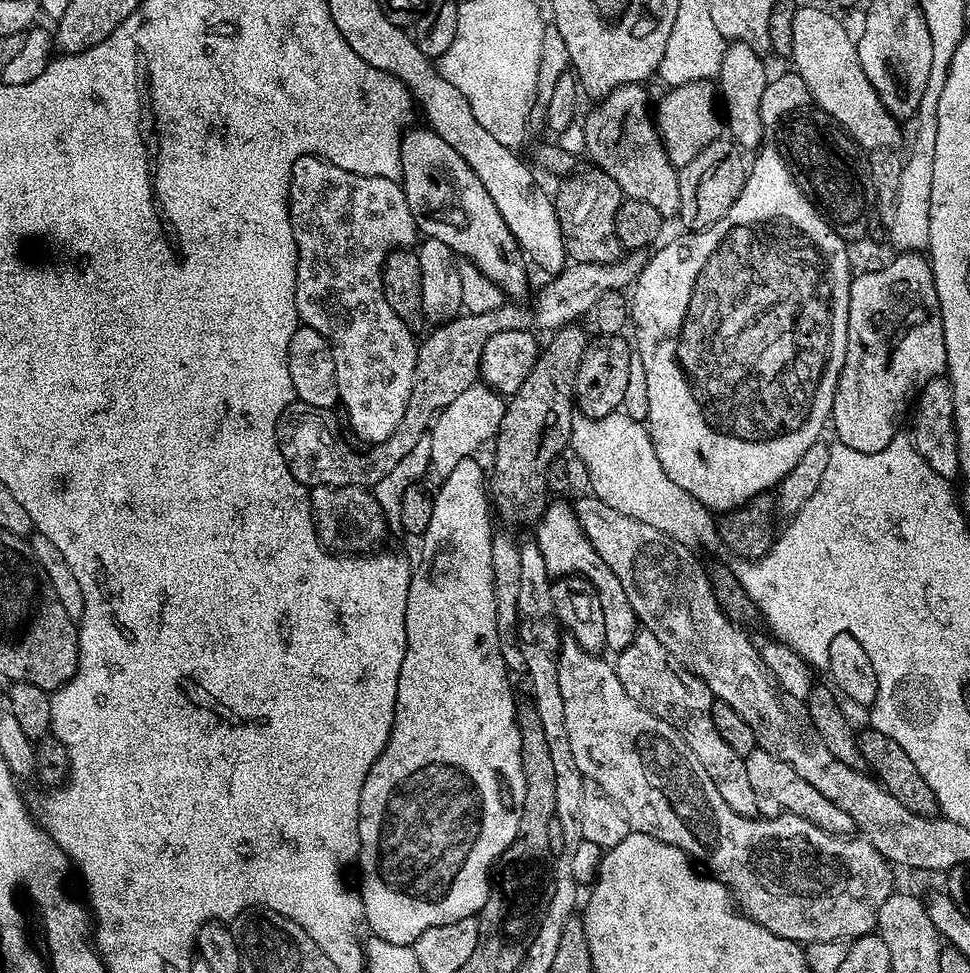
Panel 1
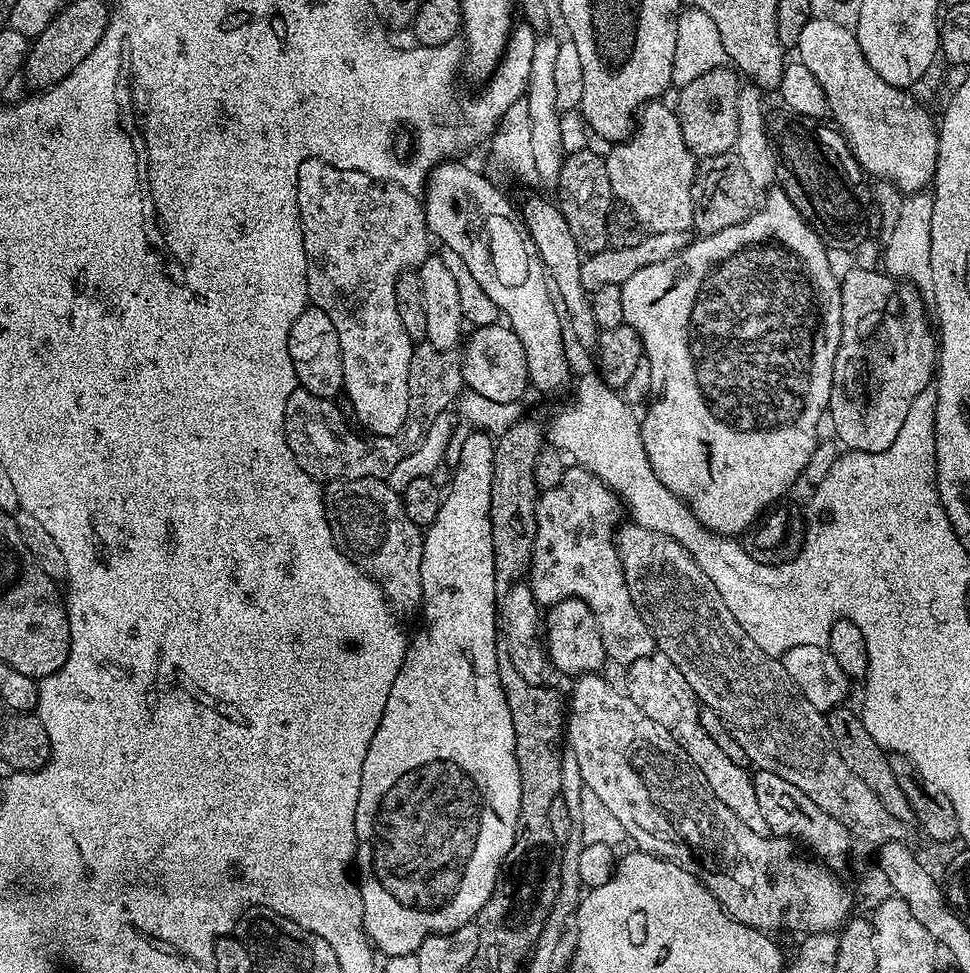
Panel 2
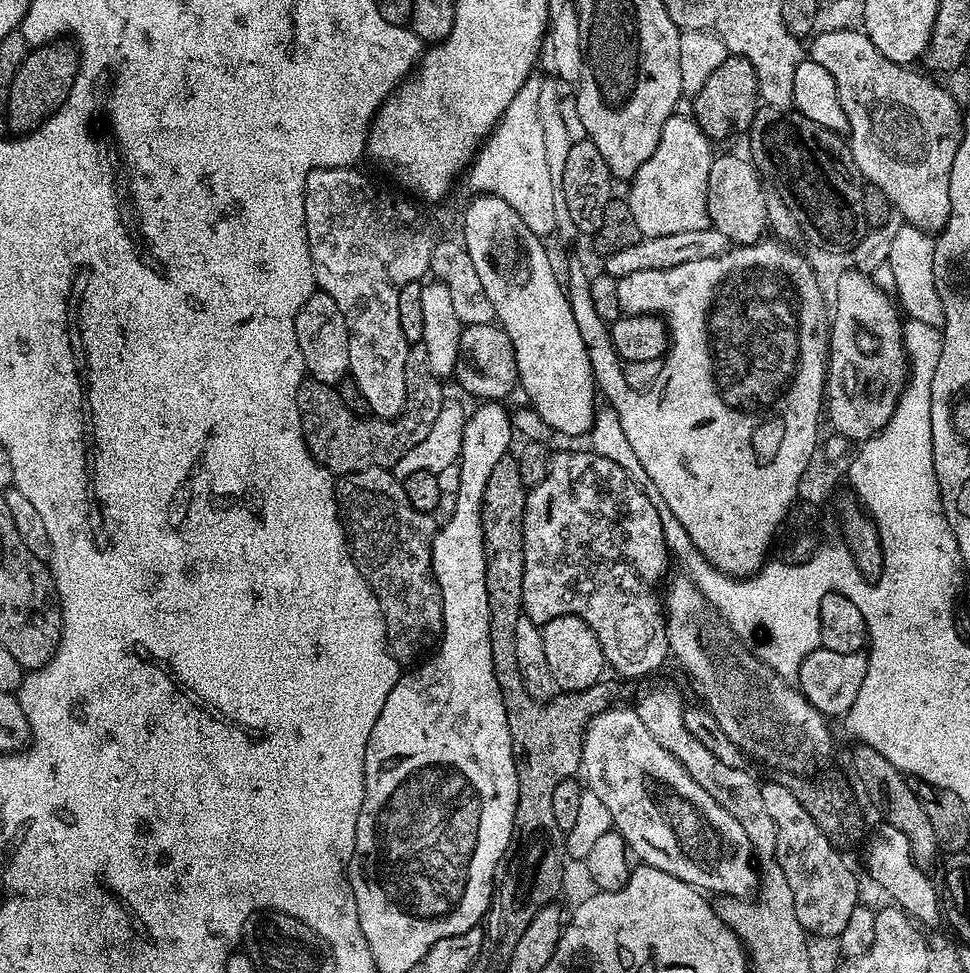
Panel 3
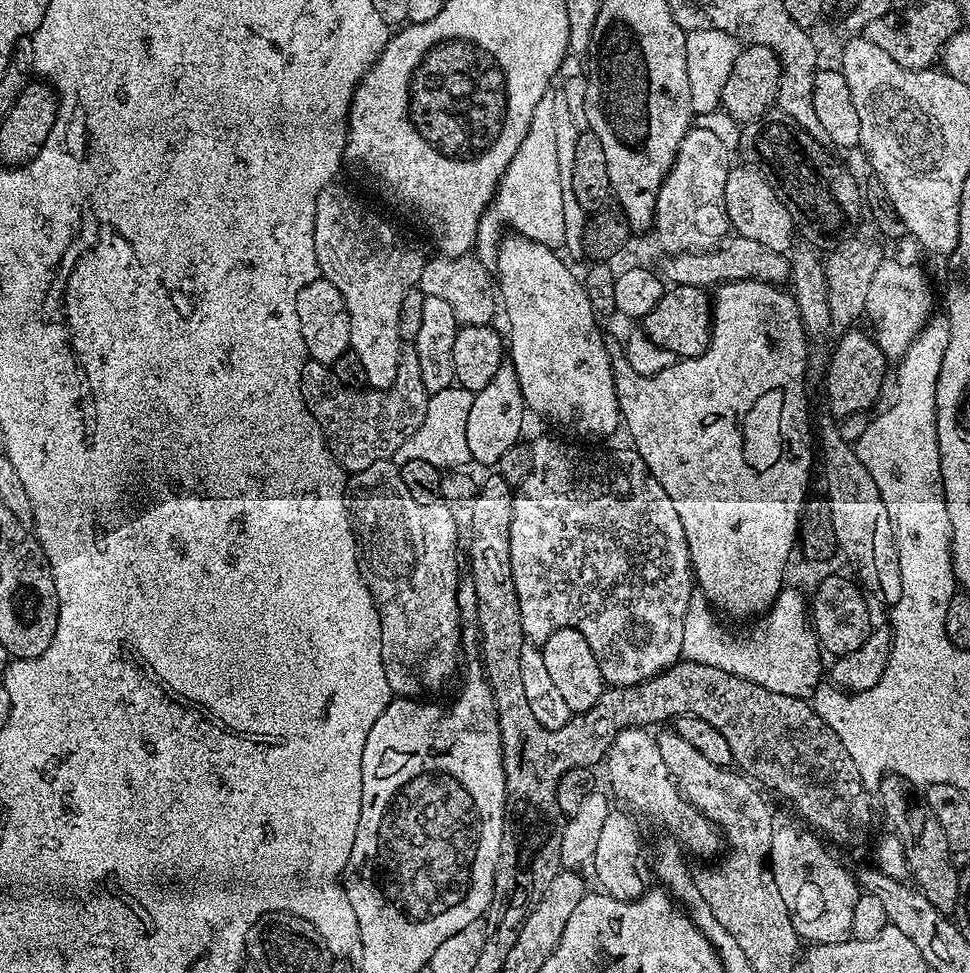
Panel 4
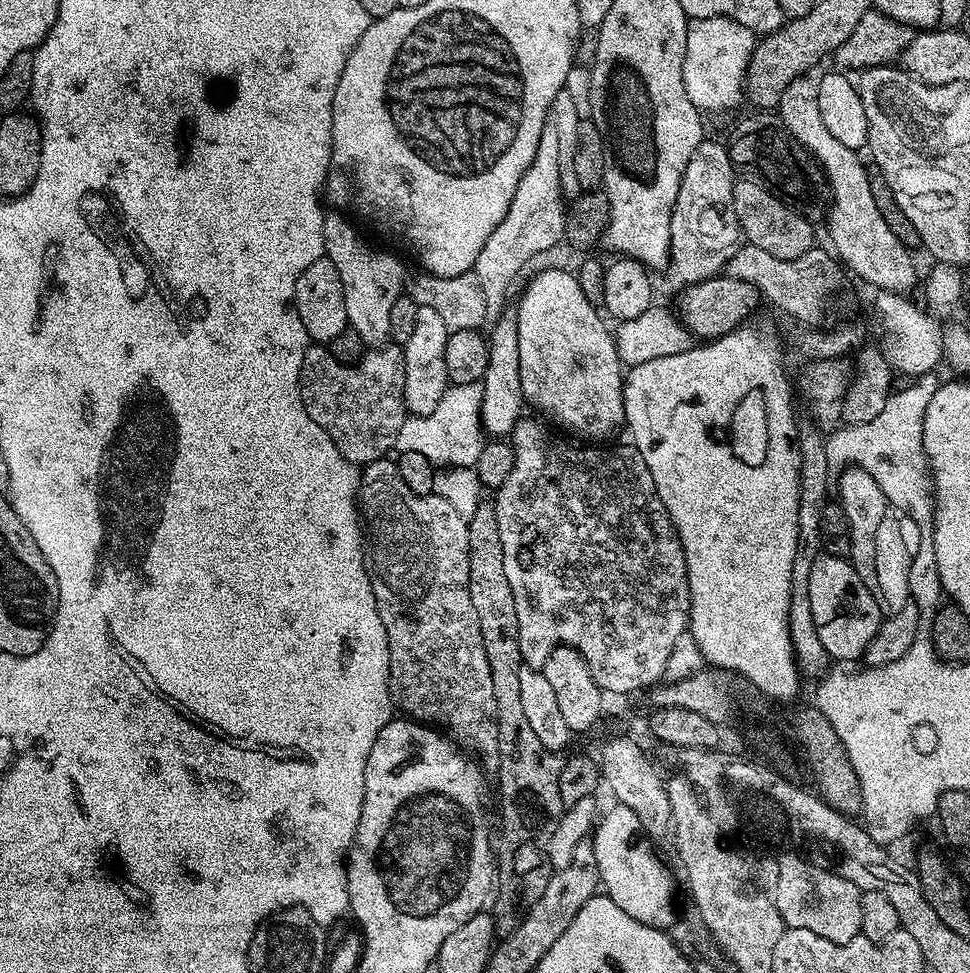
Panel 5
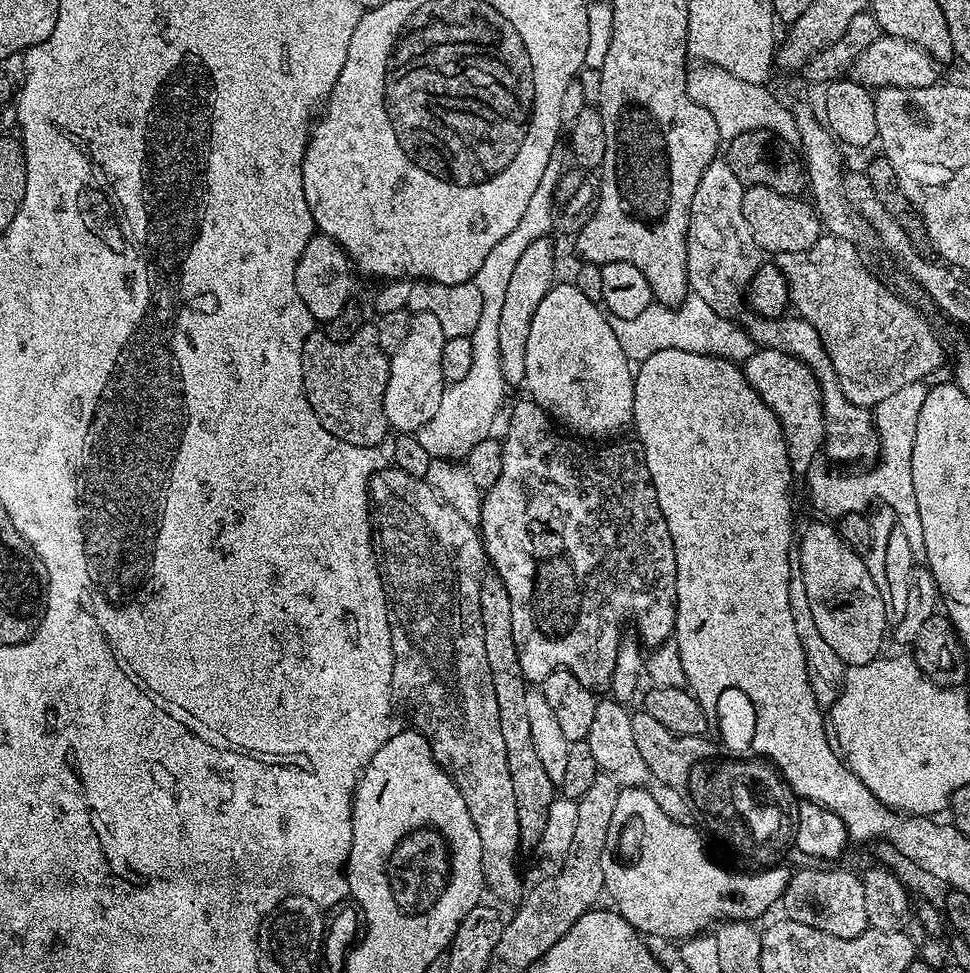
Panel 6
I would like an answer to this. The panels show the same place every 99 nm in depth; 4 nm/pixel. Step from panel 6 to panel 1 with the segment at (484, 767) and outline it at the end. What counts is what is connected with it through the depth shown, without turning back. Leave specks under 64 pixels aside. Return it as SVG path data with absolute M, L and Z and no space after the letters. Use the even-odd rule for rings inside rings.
M323 484L320 488L311 489L310 499L316 538L333 554L343 553L344 544L356 551L353 553L371 553L368 551L372 548L372 540L380 540L388 532L389 521L382 515L376 497L369 489L358 486L331 488Z

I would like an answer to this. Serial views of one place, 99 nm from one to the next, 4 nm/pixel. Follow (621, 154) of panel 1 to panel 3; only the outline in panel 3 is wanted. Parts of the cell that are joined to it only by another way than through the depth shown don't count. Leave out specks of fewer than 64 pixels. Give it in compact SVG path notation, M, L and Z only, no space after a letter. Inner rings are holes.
M680 115L666 118L654 154L642 162L627 185L630 214L634 214L634 222L638 222L641 237L683 234L685 230L702 230L710 224L708 183L714 144L691 115Z

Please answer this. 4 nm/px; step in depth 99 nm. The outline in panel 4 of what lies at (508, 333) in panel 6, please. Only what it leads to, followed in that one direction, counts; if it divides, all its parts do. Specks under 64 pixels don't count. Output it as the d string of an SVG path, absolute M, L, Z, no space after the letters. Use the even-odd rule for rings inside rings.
M510 362L498 366L494 378L487 384L486 390L478 390L472 397L470 418L466 422L466 442L475 463L499 465L502 454L510 446L521 443L520 431L524 428L526 409L522 390L518 386L518 374Z

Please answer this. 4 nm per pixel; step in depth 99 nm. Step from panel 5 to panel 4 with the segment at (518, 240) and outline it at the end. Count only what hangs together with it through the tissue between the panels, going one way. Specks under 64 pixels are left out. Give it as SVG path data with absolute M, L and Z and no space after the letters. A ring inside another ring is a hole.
M551 95L543 96L534 106L530 128L518 154L506 166L506 174L496 185L495 197L476 231L474 254L490 270L496 266L496 252L500 248L504 224L509 224L513 233L528 240L556 250L568 232L568 220L564 217L566 182L558 174L558 140L554 138L554 100Z

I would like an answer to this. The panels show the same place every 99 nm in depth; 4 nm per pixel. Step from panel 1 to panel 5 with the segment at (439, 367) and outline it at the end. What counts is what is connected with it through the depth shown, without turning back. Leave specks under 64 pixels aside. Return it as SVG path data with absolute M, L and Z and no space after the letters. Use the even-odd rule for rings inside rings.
M313 343L302 358L300 397L310 418L330 434L351 464L363 466L385 459L395 449L396 432L406 419L403 347L393 343L373 347L357 364L343 364L328 351L325 345Z

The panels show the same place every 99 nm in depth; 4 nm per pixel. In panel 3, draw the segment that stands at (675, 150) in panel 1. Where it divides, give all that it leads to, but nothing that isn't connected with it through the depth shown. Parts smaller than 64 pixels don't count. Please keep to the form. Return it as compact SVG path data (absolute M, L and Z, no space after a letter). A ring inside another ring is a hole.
M729 54L722 66L718 66L718 70L714 70L710 78L706 78L706 86L696 92L694 103L694 119L709 140L719 142L735 132L747 133L758 107L758 82L754 66L746 58Z

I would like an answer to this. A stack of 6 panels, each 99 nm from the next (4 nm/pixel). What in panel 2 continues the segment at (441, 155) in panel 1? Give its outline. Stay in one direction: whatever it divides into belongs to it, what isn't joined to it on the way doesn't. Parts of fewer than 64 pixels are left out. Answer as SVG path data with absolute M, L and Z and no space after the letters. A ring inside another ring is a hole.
M456 162L437 163L433 167L436 169L430 172L426 180L422 203L429 233L439 243L441 240L444 248L454 250L454 254L458 254L458 258L466 262L478 286L486 290L508 327L514 330L514 334L518 334L518 342L522 342L522 350L526 350L529 385L540 392L556 392L568 384L568 356L564 353L566 328L562 323L562 312L554 299L548 274L544 271L544 264L530 238L528 227L524 225L524 217L482 173L475 172L464 164L452 163Z

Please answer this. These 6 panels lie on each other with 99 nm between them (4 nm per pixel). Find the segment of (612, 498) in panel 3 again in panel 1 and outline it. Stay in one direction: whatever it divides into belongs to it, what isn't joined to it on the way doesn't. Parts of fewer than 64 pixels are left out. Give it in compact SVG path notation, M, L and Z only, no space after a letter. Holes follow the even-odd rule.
M568 502L549 503L544 517L535 525L534 541L542 552L546 570L551 574L579 574L585 576L594 586L598 598L602 602L602 614L606 617L606 642L613 653L619 654L623 648L630 646L638 631L638 621L630 606L630 598L626 598L626 590L622 590L622 582L618 582L618 574L598 558L598 550L586 538L582 526L576 517L576 509Z

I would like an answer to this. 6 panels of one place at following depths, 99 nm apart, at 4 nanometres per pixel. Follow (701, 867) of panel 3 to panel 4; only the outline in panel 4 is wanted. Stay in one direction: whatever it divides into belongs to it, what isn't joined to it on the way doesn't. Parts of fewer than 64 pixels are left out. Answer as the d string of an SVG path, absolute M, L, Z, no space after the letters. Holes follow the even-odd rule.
M627 728L622 730L614 738L614 742L610 746L606 757L606 765L608 764L608 784L612 787L611 795L621 800L625 809L631 810L633 813L641 812L644 816L649 816L656 824L661 824L665 828L667 835L671 837L677 845L680 844L688 852L693 852L696 856L716 856L719 857L722 852L722 833L716 825L712 824L705 816L695 808L680 793L676 787L676 782L672 778L671 772L668 771L666 762L662 762L662 753L659 752L656 745L655 735L648 728Z

